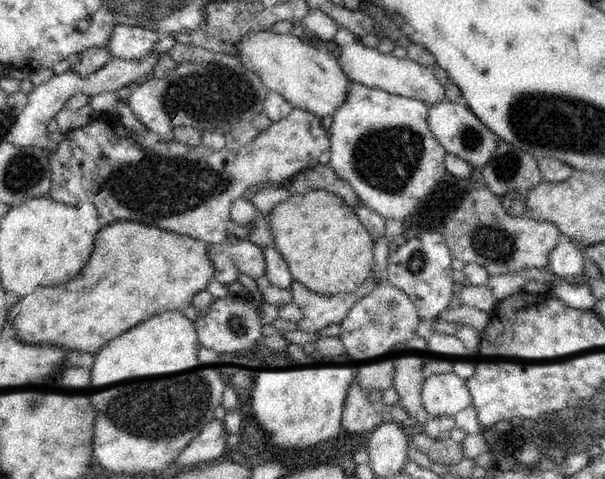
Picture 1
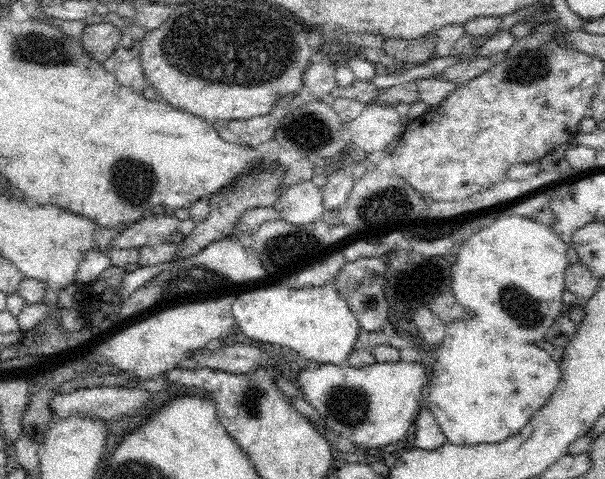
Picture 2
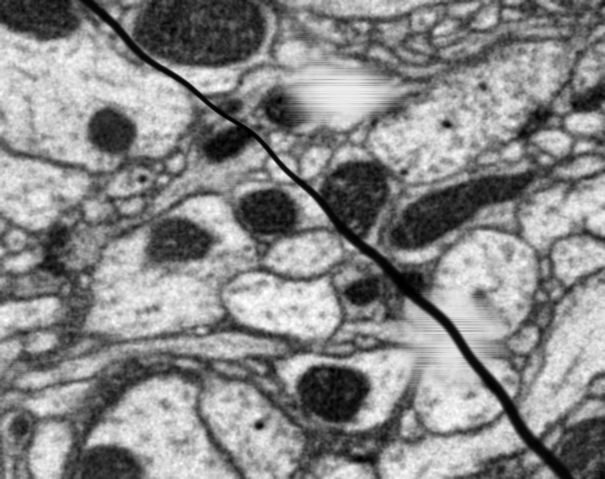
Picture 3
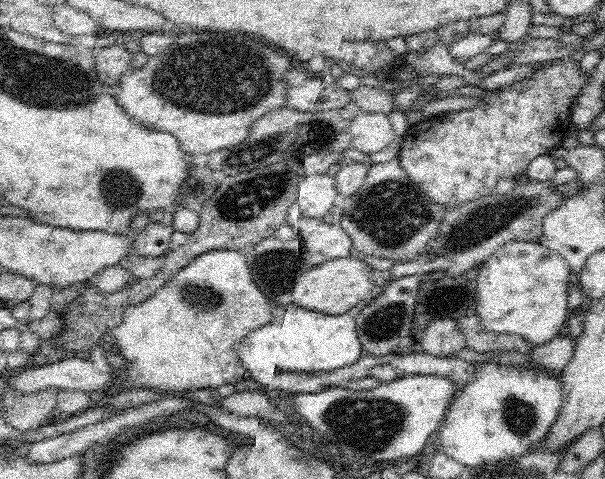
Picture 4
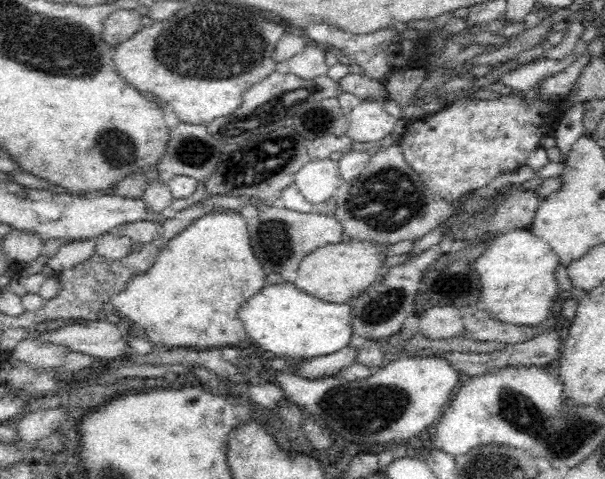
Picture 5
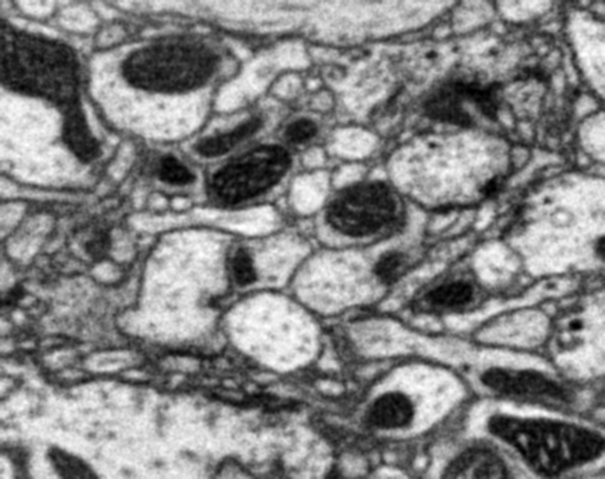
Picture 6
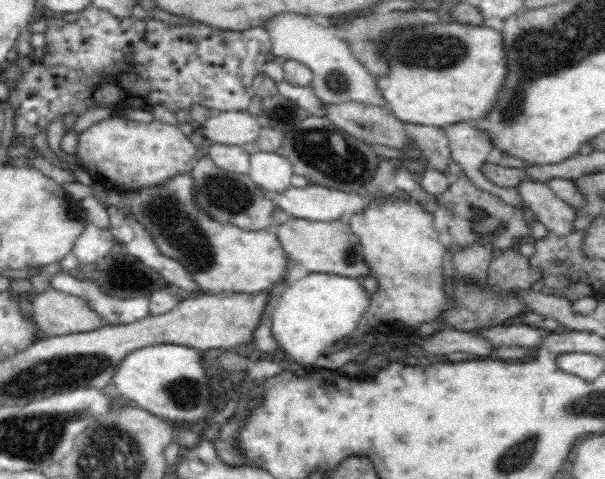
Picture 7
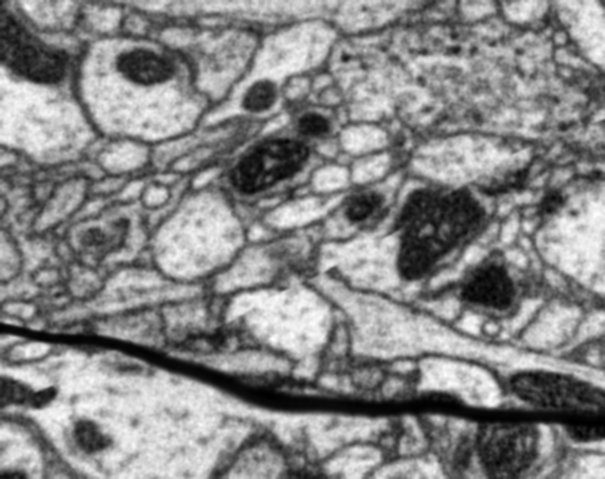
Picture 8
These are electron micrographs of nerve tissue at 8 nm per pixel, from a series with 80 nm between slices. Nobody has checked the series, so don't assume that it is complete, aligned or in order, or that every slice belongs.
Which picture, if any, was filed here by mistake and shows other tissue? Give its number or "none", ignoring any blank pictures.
1

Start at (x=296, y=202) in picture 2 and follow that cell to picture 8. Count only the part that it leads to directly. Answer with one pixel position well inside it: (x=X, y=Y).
(x=331, y=178)

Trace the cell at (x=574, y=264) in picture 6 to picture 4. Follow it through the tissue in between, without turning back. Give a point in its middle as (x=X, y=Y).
(x=574, y=231)

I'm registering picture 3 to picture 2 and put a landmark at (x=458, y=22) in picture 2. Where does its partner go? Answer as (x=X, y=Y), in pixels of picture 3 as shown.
(x=436, y=6)

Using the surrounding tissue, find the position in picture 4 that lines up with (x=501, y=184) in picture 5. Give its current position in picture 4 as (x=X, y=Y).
(x=505, y=194)

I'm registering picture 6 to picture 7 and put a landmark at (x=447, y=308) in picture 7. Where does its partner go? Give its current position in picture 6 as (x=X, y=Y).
(x=140, y=326)

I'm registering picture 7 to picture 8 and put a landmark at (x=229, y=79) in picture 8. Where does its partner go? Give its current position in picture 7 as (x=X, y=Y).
(x=365, y=64)

